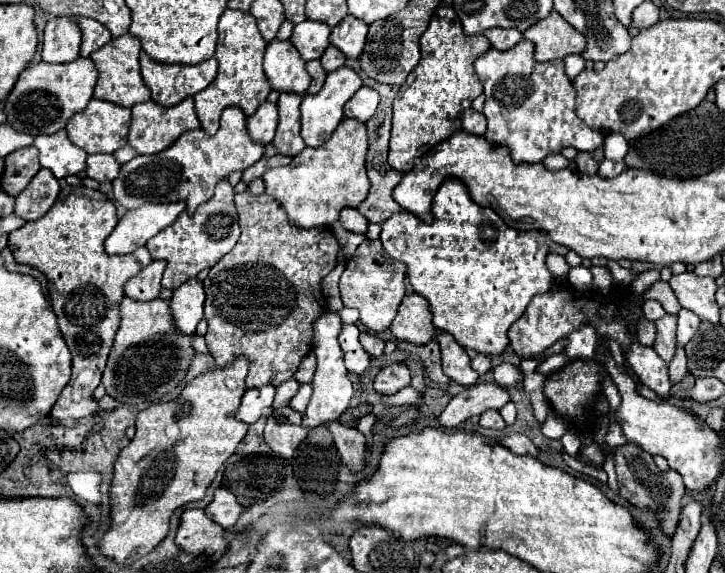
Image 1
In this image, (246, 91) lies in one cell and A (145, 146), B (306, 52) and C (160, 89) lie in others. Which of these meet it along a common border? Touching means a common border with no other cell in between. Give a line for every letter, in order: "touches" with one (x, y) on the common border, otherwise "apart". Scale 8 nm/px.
A: touches (196, 112)
B: apart
C: touches (214, 77)

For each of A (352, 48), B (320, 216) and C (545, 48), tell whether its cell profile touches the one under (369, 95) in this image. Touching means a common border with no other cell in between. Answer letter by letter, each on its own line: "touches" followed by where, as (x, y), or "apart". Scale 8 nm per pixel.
A: apart
B: touches (355, 118)
C: apart

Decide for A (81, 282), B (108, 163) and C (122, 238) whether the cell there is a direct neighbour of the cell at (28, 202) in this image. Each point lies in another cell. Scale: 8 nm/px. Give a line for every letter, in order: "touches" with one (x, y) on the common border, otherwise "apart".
A: touches (48, 209)
B: apart
C: apart

